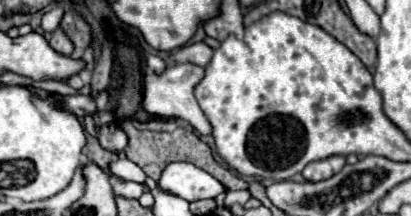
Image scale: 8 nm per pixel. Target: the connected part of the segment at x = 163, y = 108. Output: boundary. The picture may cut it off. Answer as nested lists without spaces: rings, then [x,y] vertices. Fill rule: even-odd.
[[[180,63],[174,67],[168,67],[164,71],[164,75],[154,75],[152,71],[146,73],[144,77],[144,103],[142,107],[152,113],[152,115],[160,115],[160,117],[180,117],[184,121],[188,121],[198,133],[202,135],[212,135],[212,125],[206,117],[206,113],[200,109],[200,103],[194,95],[194,87],[204,79],[204,69],[192,63]]]

